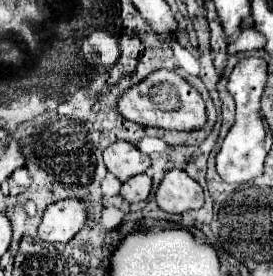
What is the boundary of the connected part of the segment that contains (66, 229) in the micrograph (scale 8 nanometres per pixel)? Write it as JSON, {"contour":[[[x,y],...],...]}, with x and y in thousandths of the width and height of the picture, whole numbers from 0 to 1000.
{"contour":[[[289,717],[187,739],[150,797],[143,862],[172,877],[253,877],[319,804],[319,761]]]}

